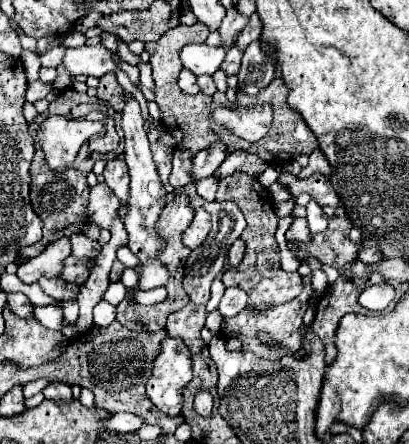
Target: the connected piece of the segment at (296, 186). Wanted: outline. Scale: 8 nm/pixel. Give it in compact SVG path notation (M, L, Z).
M281 173L279 181L287 183L293 195L309 193L319 205L331 205L331 207L343 205L337 191L331 187L329 179L325 175L321 175L321 173L313 173L309 179L297 179L291 173Z

